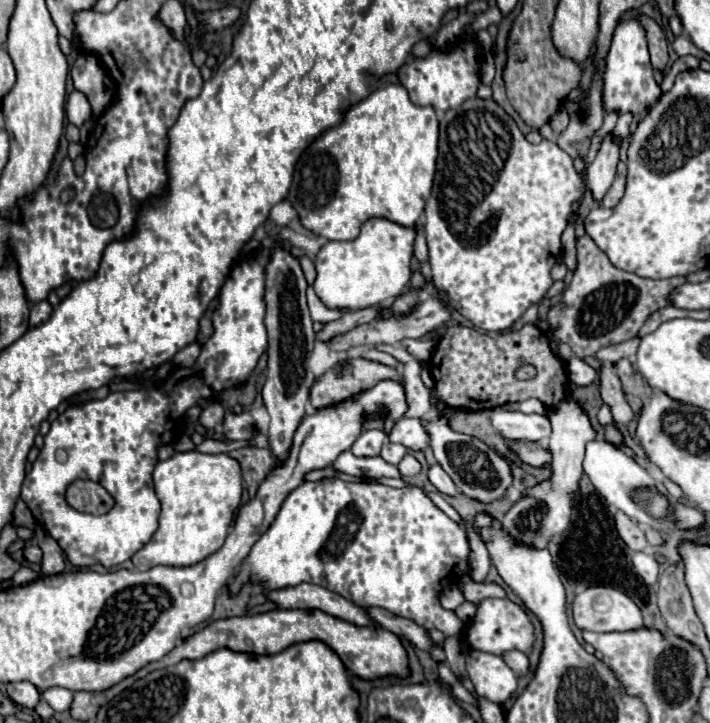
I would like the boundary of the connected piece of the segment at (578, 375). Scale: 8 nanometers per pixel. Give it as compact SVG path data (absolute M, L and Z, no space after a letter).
M572 356L566 362L566 370L568 370L568 378L576 384L576 386L590 386L592 382L596 382L596 370L592 366L588 366L582 358Z

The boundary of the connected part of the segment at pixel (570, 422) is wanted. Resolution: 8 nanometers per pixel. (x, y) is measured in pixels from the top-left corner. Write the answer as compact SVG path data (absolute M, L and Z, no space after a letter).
M574 398L564 400L564 404L556 412L548 412L552 422L552 436L548 450L552 454L552 468L550 478L544 482L538 482L532 486L526 494L522 494L520 500L514 502L514 506L504 514L500 520L500 526L520 544L534 546L534 548L546 548L548 542L564 532L570 526L572 516L572 502L578 492L578 482L584 474L582 460L584 460L584 446L588 440L594 440L594 428L590 426L588 416L582 412L578 402Z

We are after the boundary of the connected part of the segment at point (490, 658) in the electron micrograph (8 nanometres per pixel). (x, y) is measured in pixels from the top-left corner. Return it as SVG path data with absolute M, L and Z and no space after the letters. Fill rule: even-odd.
M470 650L466 656L468 676L480 696L504 704L516 690L516 674L504 664L502 656Z

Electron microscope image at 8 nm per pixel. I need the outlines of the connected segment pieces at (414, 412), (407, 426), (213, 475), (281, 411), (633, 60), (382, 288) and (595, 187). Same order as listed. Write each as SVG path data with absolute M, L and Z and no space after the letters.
M380 344L376 348L392 354L404 366L408 366L408 378L404 380L408 410L404 416L426 416L426 414L430 414L430 410L432 410L430 408L430 392L424 386L424 382L420 380L420 362L416 358L412 358L406 350L396 350L396 348L386 346L386 344Z
M402 418L396 422L396 426L392 428L392 432L388 434L390 442L398 442L404 444L410 450L422 452L428 444L430 444L430 436L424 430L420 418Z
M196 450L178 452L156 464L154 486L162 510L154 536L132 556L136 570L148 570L158 564L194 566L224 544L242 498L242 474L234 458Z
M284 242L278 248L272 248L272 258L268 264L268 280L266 280L266 328L268 328L268 378L262 388L264 406L270 414L270 450L276 460L284 460L284 452L288 452L288 444L292 444L292 436L304 416L310 386L314 384L314 374L310 372L310 354L314 348L314 330L312 318L306 304L306 278L294 258L288 252L288 244Z
M628 18L616 26L612 44L606 54L606 66L602 72L602 80L604 80L602 104L606 112L616 112L616 114L630 112L632 116L638 116L646 112L654 102L658 102L662 90L654 82L654 76L652 76L652 64L650 64L648 46L644 40L644 30L640 28L640 24L636 24L634 18Z
M372 218L362 224L360 236L344 242L328 242L314 258L314 290L328 308L342 312L382 306L386 298L402 294L410 282L410 258L414 254L414 228L398 226L384 218Z
M608 136L602 142L600 152L596 154L594 162L588 166L588 188L592 192L592 198L596 204L602 204L602 198L606 196L608 188L612 186L616 164L618 164L618 144L612 142L612 136Z

